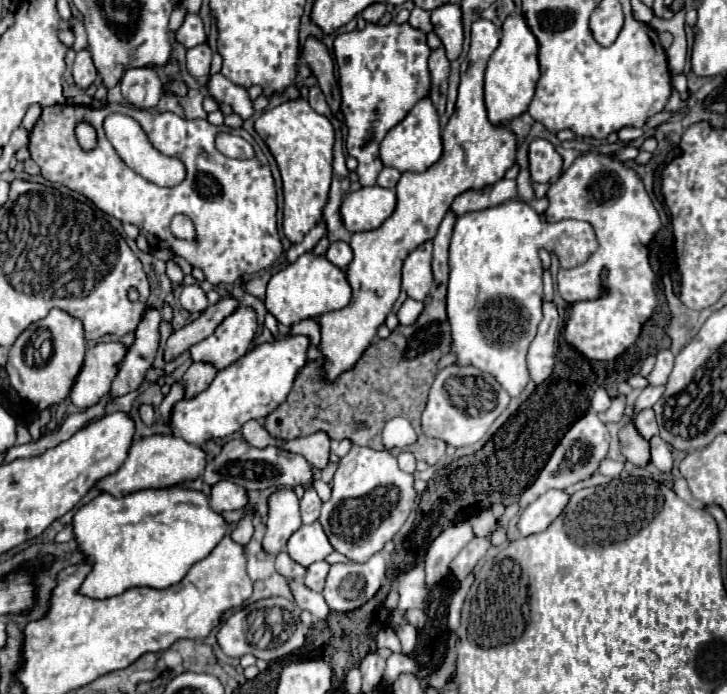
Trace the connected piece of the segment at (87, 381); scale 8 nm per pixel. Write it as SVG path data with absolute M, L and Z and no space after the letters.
M120 341L96 343L94 347L90 347L86 351L84 367L72 387L70 401L82 409L98 403L110 391L110 383L116 377L126 351L128 347Z

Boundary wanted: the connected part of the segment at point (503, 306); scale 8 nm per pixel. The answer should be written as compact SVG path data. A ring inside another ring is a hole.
M516 199L500 203L496 207L488 207L488 209L482 209L482 211L470 211L466 215L460 215L456 225L454 225L454 235L452 235L452 241L450 241L450 279L448 279L448 299L446 299L448 301L448 321L450 321L450 327L452 327L450 351L456 355L456 365L472 365L472 367L478 367L480 371L494 375L498 379L498 383L502 385L502 389L508 391L510 397L518 397L530 381L528 367L526 367L526 351L528 351L528 345L532 343L532 339L536 335L536 327L542 319L542 265L540 265L540 257L538 257L540 249L562 251L562 257L566 257L566 267L572 269L576 265L586 263L586 259L598 249L598 241L596 241L596 235L594 235L594 229L590 227L590 223L586 223L586 221L548 223L526 201L516 201Z

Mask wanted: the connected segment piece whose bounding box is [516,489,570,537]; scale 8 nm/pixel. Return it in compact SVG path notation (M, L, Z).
M556 489L540 495L534 503L530 503L520 513L520 519L516 523L520 535L522 537L528 537L532 533L544 531L562 513L562 509L566 507L568 499L570 499L568 493L556 491Z

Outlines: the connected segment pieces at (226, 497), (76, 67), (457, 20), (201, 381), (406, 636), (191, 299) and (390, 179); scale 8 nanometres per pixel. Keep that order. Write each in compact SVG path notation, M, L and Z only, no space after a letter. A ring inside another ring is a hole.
M218 481L212 485L210 493L210 505L214 511L232 511L232 509L242 509L248 503L248 495L242 487L230 483L230 481Z
M78 51L76 53L76 61L72 65L72 77L74 77L74 83L80 89L88 89L94 83L96 67L94 67L92 57L90 57L88 51Z
M442 5L432 11L430 21L434 25L434 33L440 37L446 57L454 61L462 53L462 11L460 5Z
M192 363L190 369L182 375L182 389L184 389L184 399L192 399L200 391L204 391L216 375L216 369L208 363Z
M404 625L398 629L398 639L402 643L402 653L404 655L412 655L414 647L416 647L416 629L412 625Z
M188 285L184 287L182 295L180 295L180 303L186 311L190 313L202 313L208 307L208 299L206 293L198 287L198 285Z
M384 167L378 175L378 185L380 187L388 187L388 189L394 189L396 183L400 179L400 171L394 169L394 167Z

